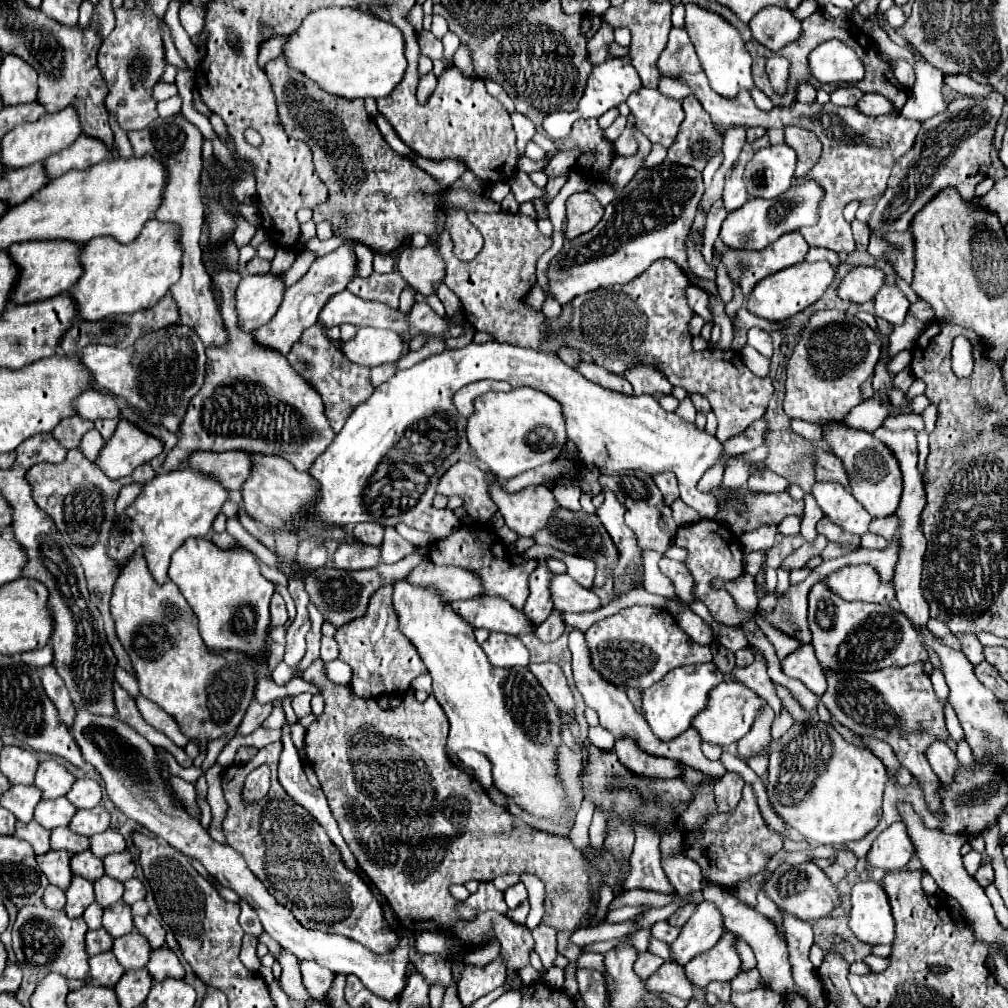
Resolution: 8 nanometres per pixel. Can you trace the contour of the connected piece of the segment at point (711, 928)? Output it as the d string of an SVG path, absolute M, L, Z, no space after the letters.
M702 901L696 907L694 915L680 929L676 941L670 943L670 951L672 951L670 957L674 963L684 967L696 955L710 951L722 935L724 935L722 915L718 913L718 909L714 909L714 905Z

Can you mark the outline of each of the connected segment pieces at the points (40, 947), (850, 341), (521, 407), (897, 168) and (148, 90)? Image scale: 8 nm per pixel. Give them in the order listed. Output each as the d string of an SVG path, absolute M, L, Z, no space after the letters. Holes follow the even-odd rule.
M26 905L20 909L14 927L12 941L14 953L22 967L28 967L32 973L46 975L50 971L62 973L66 979L88 979L88 953L84 945L84 935L88 925L82 917L68 919L64 909L50 909L46 905Z
M832 309L814 311L788 359L784 397L786 415L810 423L846 417L860 403L860 385L870 377L880 347L880 339L872 335L872 329L856 315Z
M518 387L508 393L490 391L476 397L474 413L466 423L466 439L478 461L500 479L512 479L556 459L568 437L558 401L532 387Z
M998 91L984 99L956 97L950 101L944 113L926 119L916 135L912 149L894 163L888 189L876 203L876 209L868 225L874 231L904 231L910 227L914 215L946 187L954 187L962 195L962 199L974 197L976 185L984 179L990 167L992 137L1004 103L1006 99ZM978 129L984 131L978 133Z
M120 7L114 11L114 15L116 27L100 47L98 69L110 89L106 97L108 111L116 113L122 129L130 131L148 127L154 119L158 119L156 101L152 99L152 87L158 83L166 65L164 45L158 27L158 17L150 11L150 7L146 9L146 13L140 13L138 9L126 11L124 7Z

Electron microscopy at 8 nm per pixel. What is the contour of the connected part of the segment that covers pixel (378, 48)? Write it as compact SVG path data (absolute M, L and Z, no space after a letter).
M324 7L310 13L302 25L288 35L284 57L290 69L316 81L326 93L342 99L386 97L406 71L402 33L370 13L348 7Z

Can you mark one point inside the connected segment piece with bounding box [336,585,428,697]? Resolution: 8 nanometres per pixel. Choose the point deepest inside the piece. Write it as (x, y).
(383, 661)

